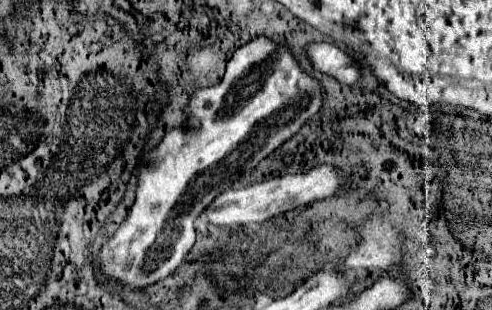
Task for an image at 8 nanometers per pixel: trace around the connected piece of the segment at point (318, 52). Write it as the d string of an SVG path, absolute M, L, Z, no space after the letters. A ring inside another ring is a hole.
M309 43L305 55L317 71L337 79L343 85L355 85L359 79L359 69L353 59L331 43Z

